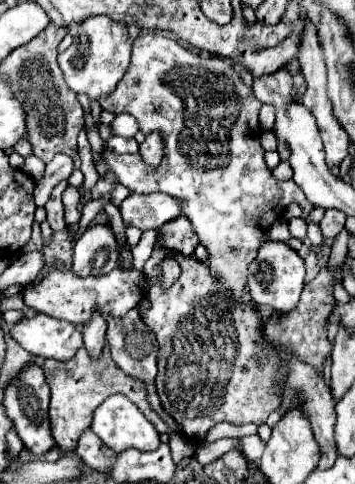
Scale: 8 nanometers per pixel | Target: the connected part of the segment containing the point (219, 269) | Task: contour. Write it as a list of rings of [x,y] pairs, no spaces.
[[[145,33],[147,37],[137,37],[133,43],[131,67],[125,77],[117,83],[117,89],[109,97],[101,97],[103,109],[111,113],[129,113],[137,119],[143,133],[159,131],[165,141],[165,157],[157,171],[145,173],[145,161],[141,155],[119,155],[119,153],[103,153],[109,171],[115,175],[117,183],[125,185],[131,193],[153,193],[165,191],[177,199],[185,199],[183,215],[191,221],[199,241],[209,249],[209,267],[215,277],[223,279],[223,285],[233,293],[235,299],[243,303],[251,303],[247,289],[247,265],[255,259],[257,249],[263,241],[267,241],[267,229],[275,219],[281,217],[283,209],[293,201],[307,211],[307,215],[315,209],[313,203],[305,201],[305,195],[295,185],[293,179],[279,181],[271,175],[263,159],[263,147],[259,143],[259,109],[261,103],[253,97],[253,91],[243,85],[239,73],[233,65],[223,63],[221,59],[199,57],[193,53],[189,57],[189,49],[181,47],[175,39],[161,33]]]

